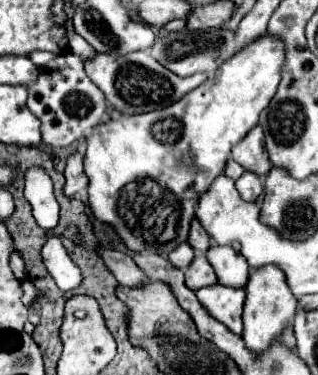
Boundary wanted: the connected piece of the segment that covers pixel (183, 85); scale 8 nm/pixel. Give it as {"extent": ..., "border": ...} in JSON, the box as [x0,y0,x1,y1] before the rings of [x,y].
{"extent":[85,51,207,115],"border":[[[135,51],[125,57],[97,55],[93,61],[85,63],[85,71],[89,79],[105,93],[109,105],[123,115],[141,115],[165,109],[207,79],[207,73],[197,73],[193,77],[181,79],[169,69],[165,69],[161,63],[157,63],[147,51]]]}

